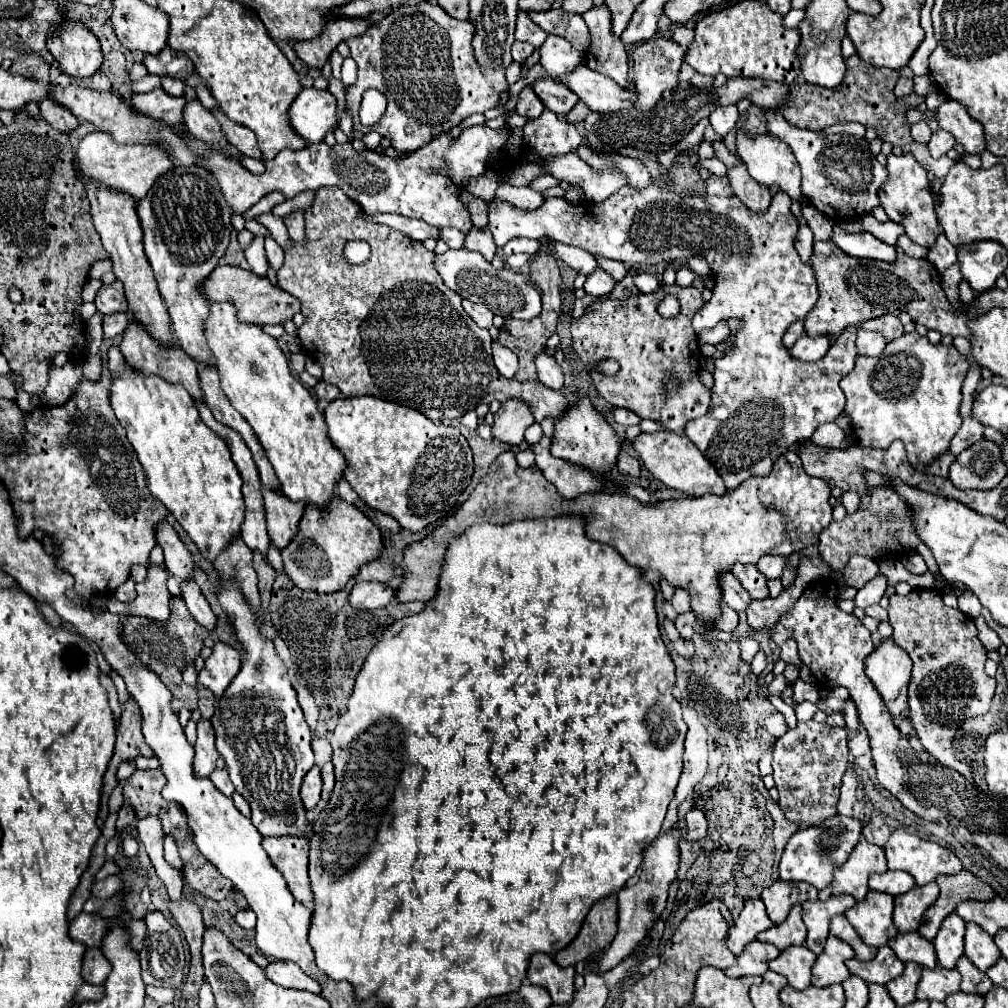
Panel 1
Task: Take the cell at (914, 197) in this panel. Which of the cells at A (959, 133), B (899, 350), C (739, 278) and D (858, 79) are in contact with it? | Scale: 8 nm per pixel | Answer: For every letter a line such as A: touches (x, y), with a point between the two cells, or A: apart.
A: apart
B: apart
C: apart
D: touches (917, 160)

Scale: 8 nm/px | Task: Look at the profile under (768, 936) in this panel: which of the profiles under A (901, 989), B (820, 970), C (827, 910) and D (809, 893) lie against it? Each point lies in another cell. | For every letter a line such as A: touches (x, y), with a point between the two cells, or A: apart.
A: apart
B: apart
C: touches (804, 924)
D: touches (787, 914)

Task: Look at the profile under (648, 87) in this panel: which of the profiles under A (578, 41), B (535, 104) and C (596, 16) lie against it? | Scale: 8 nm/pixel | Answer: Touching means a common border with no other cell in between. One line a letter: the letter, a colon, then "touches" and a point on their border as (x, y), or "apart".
A: apart
B: apart
C: touches (629, 76)

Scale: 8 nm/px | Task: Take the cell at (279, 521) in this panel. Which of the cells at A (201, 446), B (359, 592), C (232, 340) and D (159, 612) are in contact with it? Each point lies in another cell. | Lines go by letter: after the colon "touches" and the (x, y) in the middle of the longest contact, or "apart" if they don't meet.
A: apart
B: apart
C: touches (292, 500)
D: apart

